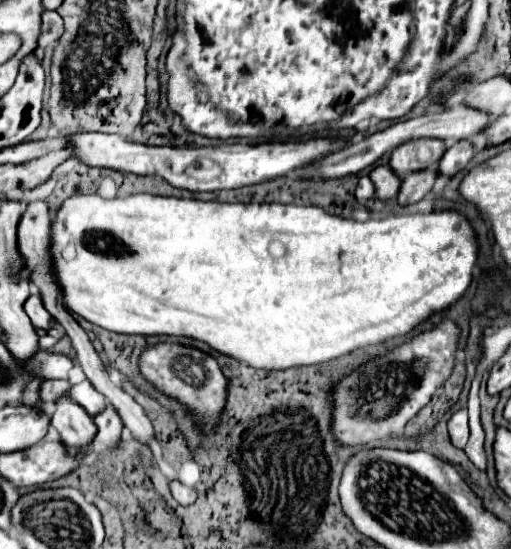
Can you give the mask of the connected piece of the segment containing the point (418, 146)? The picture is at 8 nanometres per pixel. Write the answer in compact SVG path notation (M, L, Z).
M428 138L412 140L412 142L398 146L390 154L388 164L394 170L394 174L398 174L402 178L408 172L432 168L442 158L444 152L446 152L446 142L442 142L442 140L428 140Z

